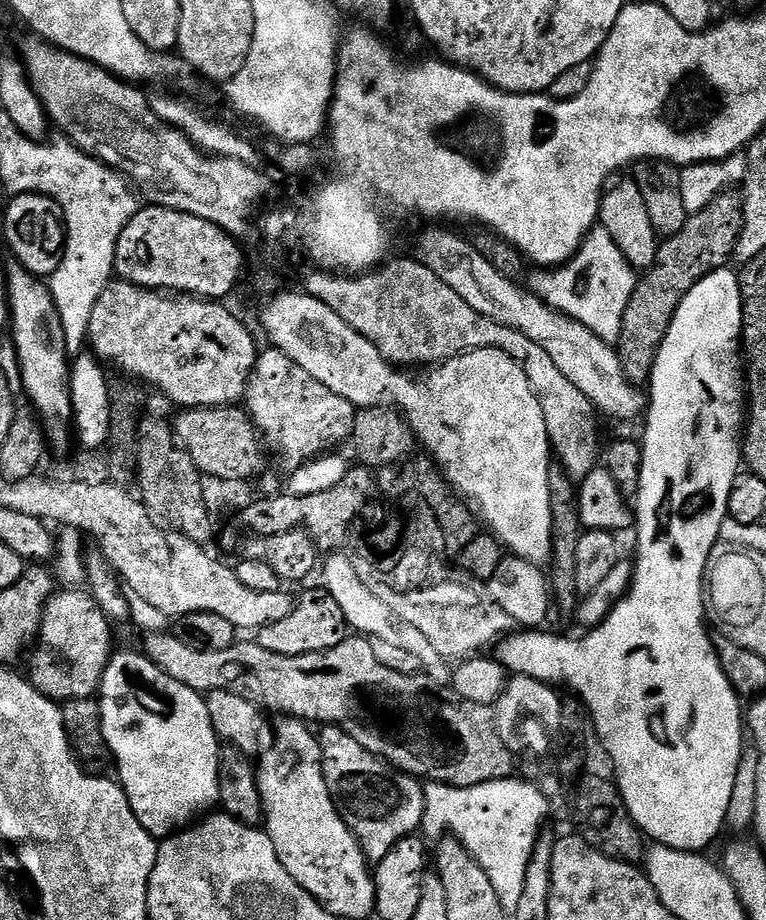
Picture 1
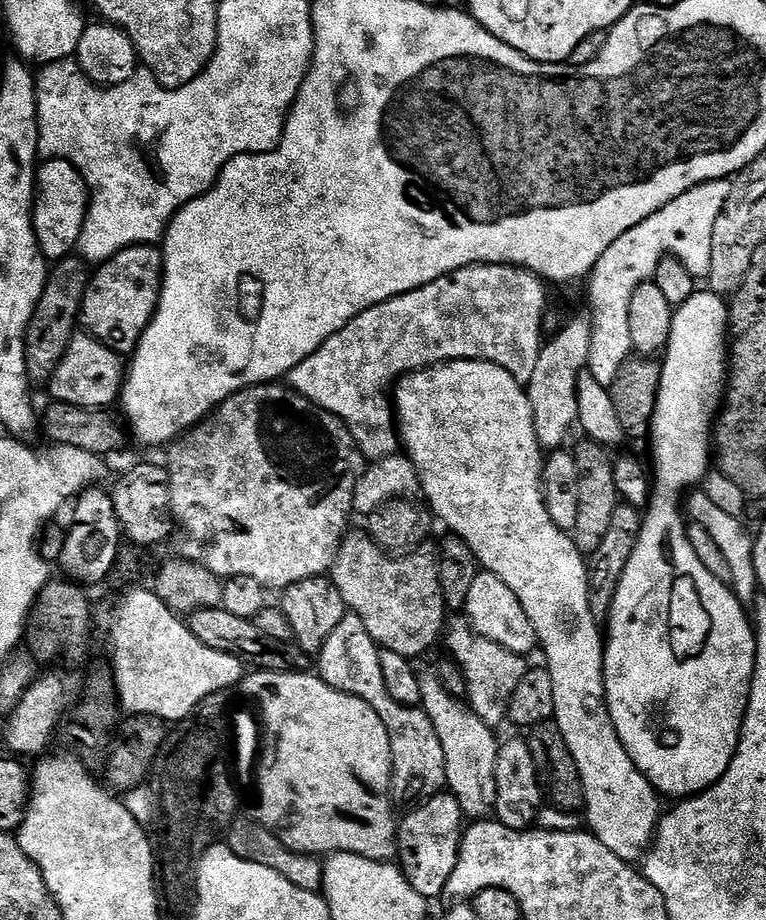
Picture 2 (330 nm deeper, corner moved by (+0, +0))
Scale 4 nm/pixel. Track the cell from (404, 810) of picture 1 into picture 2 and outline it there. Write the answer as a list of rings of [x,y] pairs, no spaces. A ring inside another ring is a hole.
[[[345,614],[338,630],[326,638],[326,646],[318,653],[320,669],[318,675],[334,690],[349,692],[351,696],[362,698],[382,718],[386,730],[390,734],[392,747],[392,794],[397,801],[407,806],[423,802],[429,796],[445,791],[446,759],[442,752],[442,743],[438,740],[437,731],[430,718],[420,706],[407,708],[390,696],[386,690],[386,678],[382,678],[381,649],[370,638],[366,626],[362,626],[362,618]]]

